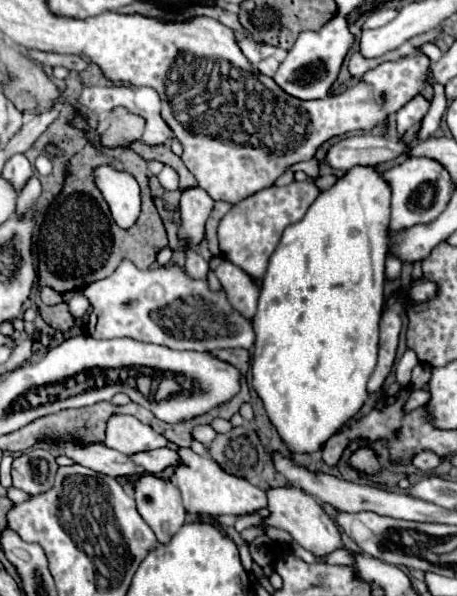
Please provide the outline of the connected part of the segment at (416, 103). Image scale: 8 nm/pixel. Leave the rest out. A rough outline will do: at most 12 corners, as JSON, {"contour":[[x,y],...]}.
{"contour":[[422,94],[396,114],[396,128],[404,136],[426,116],[430,102]]}

